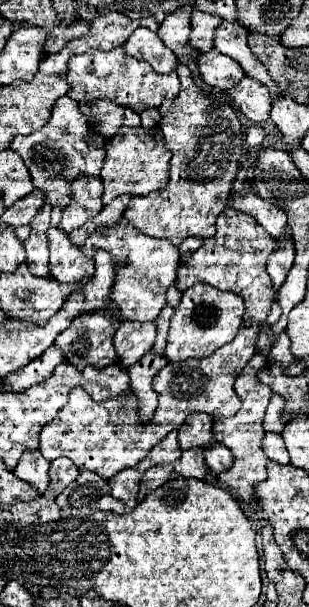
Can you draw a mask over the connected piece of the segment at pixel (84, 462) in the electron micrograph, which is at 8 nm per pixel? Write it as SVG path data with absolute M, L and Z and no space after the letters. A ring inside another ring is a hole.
M258 324L240 326L238 336L218 348L212 356L206 358L190 358L178 364L168 362L152 382L154 392L158 394L158 408L150 422L142 424L138 418L138 398L132 388L128 388L118 400L102 400L94 402L92 396L76 386L66 406L56 414L56 418L46 424L40 432L39 450L46 460L54 460L66 456L74 462L78 470L90 470L110 480L118 472L126 468L138 466L140 460L146 458L150 448L154 448L170 430L176 430L184 424L186 416L192 412L206 412L212 414L214 420L234 416L240 408L240 400L234 392L236 376L254 356L254 344L258 336Z

